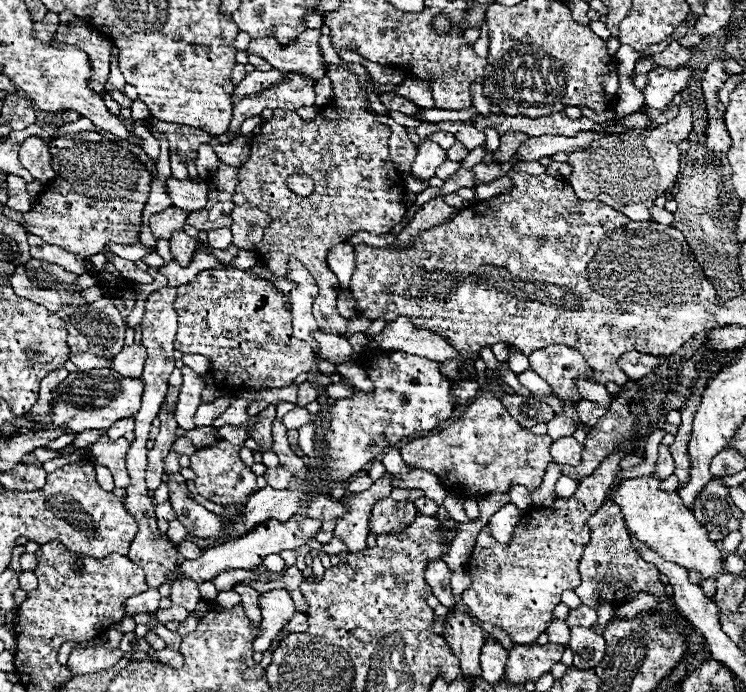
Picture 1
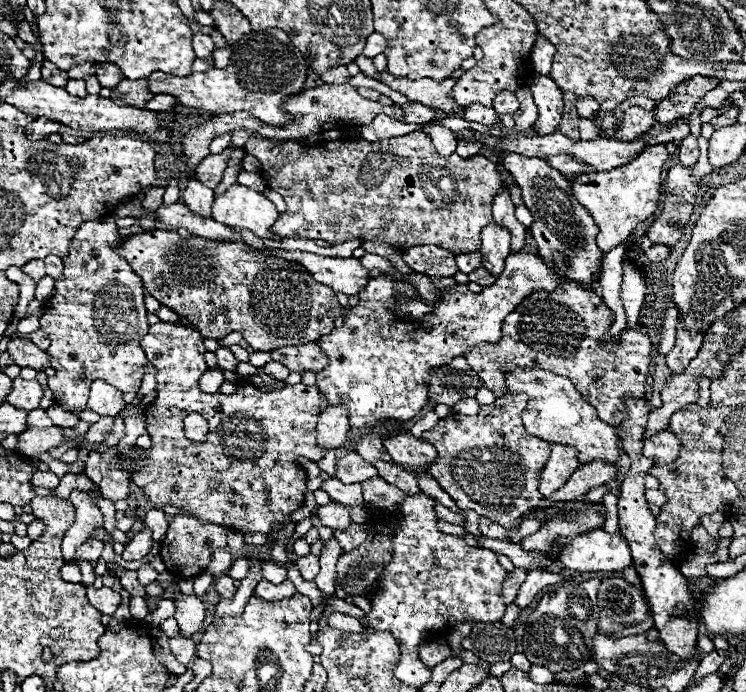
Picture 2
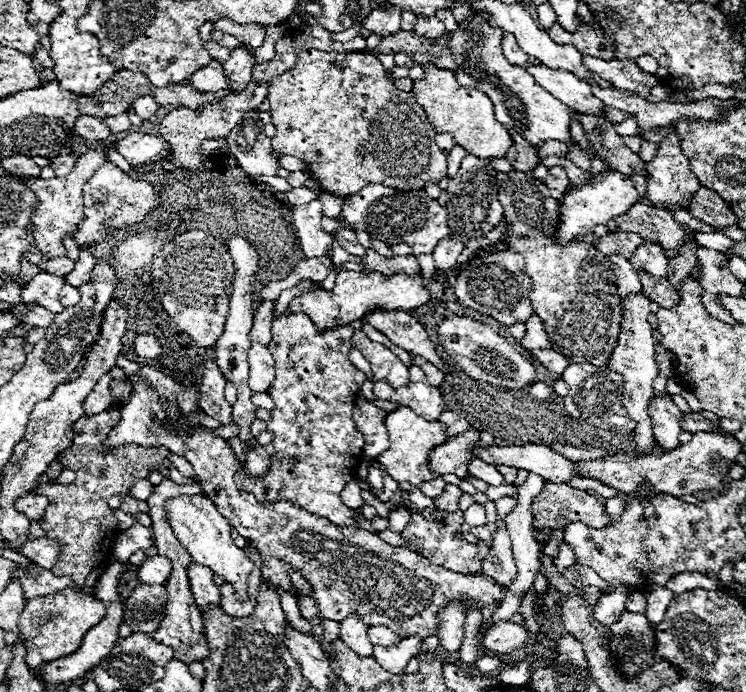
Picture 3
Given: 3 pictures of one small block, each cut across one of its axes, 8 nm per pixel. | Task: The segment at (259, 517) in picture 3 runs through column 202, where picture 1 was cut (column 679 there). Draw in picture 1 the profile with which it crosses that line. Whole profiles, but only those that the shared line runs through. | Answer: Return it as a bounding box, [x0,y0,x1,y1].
[670,372,708,486]

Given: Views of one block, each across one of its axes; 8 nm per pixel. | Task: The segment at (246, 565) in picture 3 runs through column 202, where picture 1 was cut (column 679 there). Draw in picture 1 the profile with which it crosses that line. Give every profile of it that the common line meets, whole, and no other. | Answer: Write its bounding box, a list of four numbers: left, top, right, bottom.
[610,476,724,580]

